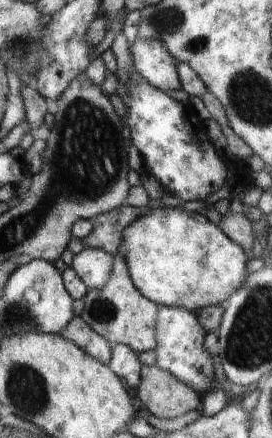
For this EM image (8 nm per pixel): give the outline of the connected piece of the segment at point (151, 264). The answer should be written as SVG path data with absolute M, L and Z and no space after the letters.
M157 208L143 214L122 232L123 254L128 263L132 282L142 295L153 303L164 306L177 306L195 313L209 306L225 307L227 299L244 287L249 279L247 273L247 253L237 242L218 225L209 223L202 213L187 213L184 208Z

